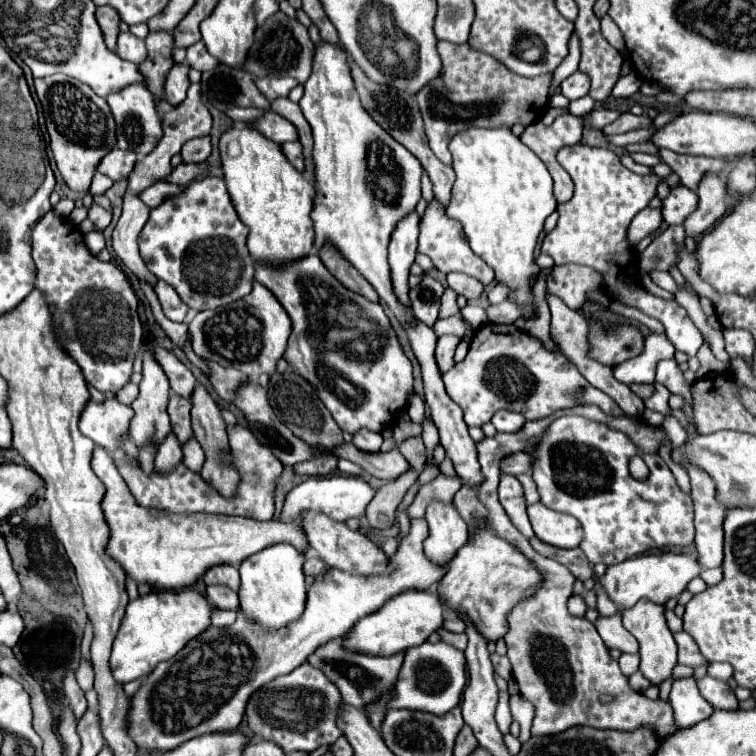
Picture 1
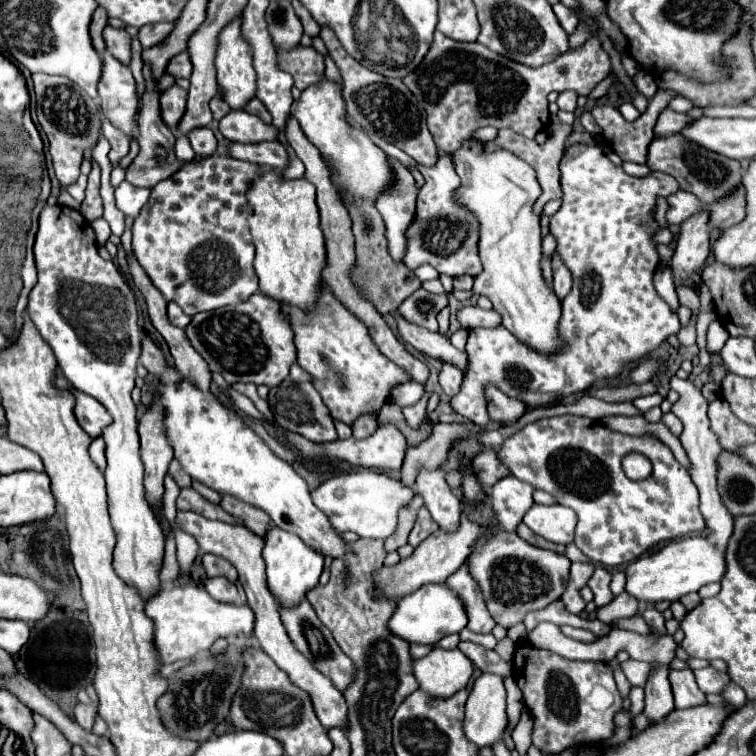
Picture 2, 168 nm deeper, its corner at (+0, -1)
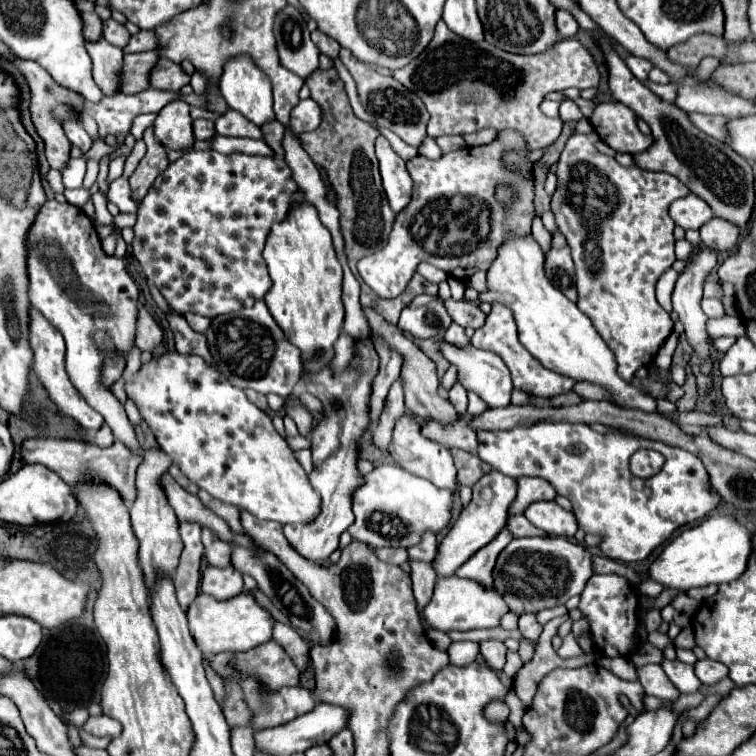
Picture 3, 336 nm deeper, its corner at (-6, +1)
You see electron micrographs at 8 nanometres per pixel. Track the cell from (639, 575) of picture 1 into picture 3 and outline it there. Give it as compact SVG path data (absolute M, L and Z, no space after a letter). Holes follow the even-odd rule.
M710 516L702 524L678 534L648 568L648 578L668 590L686 592L690 588L724 584L736 580L750 556L750 530L740 526L732 516Z

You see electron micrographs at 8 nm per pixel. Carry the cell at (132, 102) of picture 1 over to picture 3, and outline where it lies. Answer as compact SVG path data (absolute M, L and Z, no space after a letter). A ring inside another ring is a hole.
M88 42L86 50L94 62L94 80L106 96L118 94L122 88L122 66L124 66L124 52L110 42Z

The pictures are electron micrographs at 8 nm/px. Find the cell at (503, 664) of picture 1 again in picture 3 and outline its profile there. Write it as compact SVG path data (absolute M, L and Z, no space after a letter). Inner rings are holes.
M498 640L480 642L480 654L484 656L486 664L492 670L498 672L498 670L504 668L504 662L506 662L506 646L504 646L504 642L498 642Z

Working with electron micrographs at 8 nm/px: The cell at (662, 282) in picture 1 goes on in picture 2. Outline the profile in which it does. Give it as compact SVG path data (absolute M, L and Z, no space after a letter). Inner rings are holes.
M678 288L678 298L680 298L680 304L690 308L692 312L700 312L700 300L694 292L694 288Z

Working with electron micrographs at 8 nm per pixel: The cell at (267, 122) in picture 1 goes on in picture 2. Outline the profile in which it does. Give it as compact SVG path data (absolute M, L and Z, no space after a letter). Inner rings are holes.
M232 110L220 120L220 132L230 142L262 142L262 140L276 140L278 130L274 126L266 126L258 116L248 112Z

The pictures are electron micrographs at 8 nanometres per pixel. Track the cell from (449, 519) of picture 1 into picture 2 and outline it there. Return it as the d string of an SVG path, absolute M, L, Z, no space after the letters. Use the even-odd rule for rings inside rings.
M420 468L416 478L416 492L424 498L424 506L430 510L432 518L442 530L454 532L458 528L460 500L452 494L450 486L446 484L446 472L442 468Z

